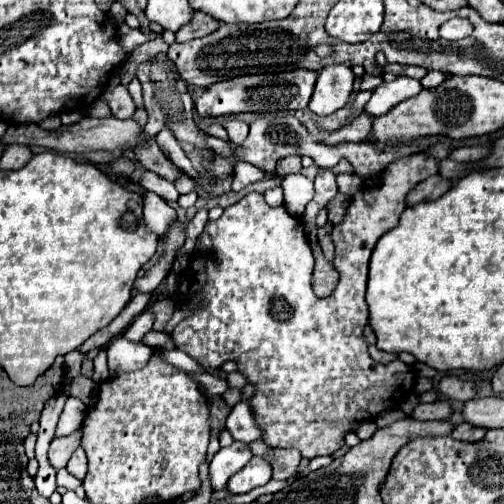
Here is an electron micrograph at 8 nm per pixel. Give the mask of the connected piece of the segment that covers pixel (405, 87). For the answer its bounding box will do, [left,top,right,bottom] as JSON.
[366,75,422,117]

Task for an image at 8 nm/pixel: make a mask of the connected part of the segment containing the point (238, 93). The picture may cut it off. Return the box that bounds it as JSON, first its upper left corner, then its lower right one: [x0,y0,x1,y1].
[196,69,316,117]

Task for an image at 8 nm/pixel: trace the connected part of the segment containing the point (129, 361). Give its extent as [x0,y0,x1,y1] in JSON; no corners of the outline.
[106,335,152,375]

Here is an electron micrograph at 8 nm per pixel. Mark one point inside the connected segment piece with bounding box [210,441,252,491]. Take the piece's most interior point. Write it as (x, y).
(227, 461)

